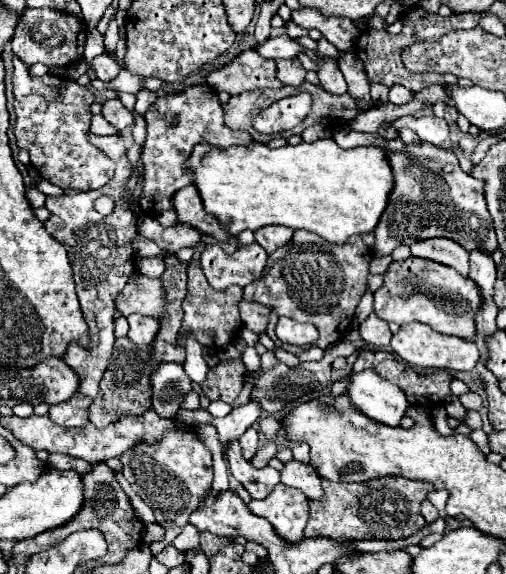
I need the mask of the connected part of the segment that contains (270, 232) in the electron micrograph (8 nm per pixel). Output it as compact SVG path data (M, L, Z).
M264 226L260 230L254 232L256 242L270 254L274 250L278 250L280 246L288 244L288 240L292 238L294 230L292 228L284 228L284 226Z

